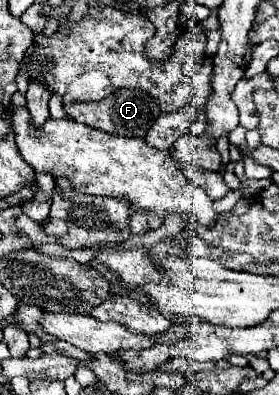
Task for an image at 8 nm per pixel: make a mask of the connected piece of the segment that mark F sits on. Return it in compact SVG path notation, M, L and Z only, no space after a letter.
M118 88L112 94L108 94L100 102L72 102L64 104L64 112L82 124L88 124L92 128L100 128L108 134L118 136L130 136L130 138L144 138L152 122L160 116L160 108L152 96L148 96L144 90L136 88Z

